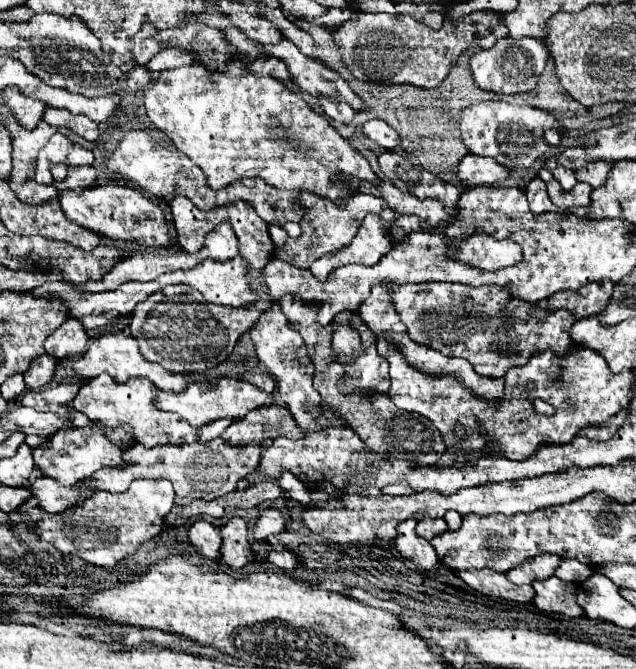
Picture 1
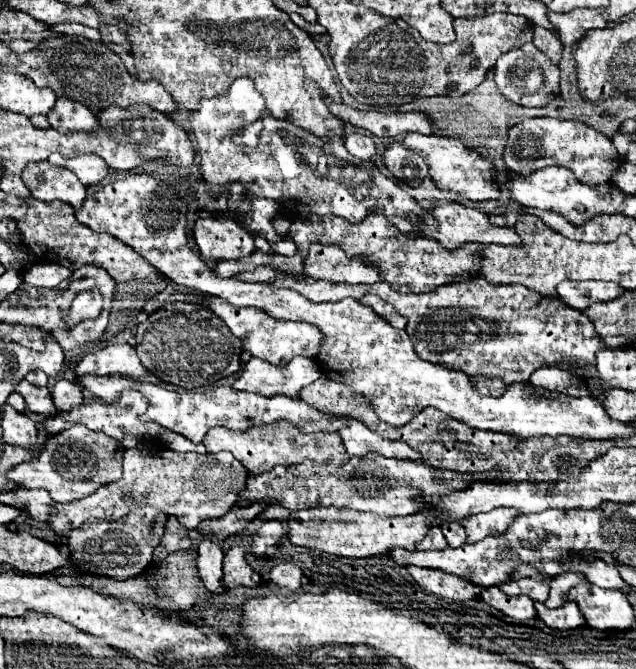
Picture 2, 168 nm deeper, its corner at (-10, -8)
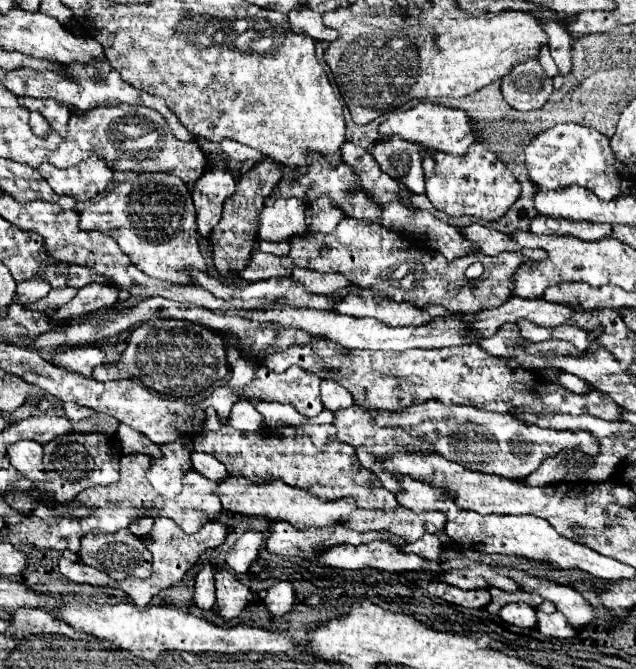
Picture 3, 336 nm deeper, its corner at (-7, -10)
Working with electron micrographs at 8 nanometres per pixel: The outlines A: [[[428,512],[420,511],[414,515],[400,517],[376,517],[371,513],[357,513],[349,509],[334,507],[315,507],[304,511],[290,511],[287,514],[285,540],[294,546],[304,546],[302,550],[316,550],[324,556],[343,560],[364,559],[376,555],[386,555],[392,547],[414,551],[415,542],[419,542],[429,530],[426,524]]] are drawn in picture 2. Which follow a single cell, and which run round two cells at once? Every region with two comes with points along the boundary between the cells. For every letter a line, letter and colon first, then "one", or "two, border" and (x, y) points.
A: one

